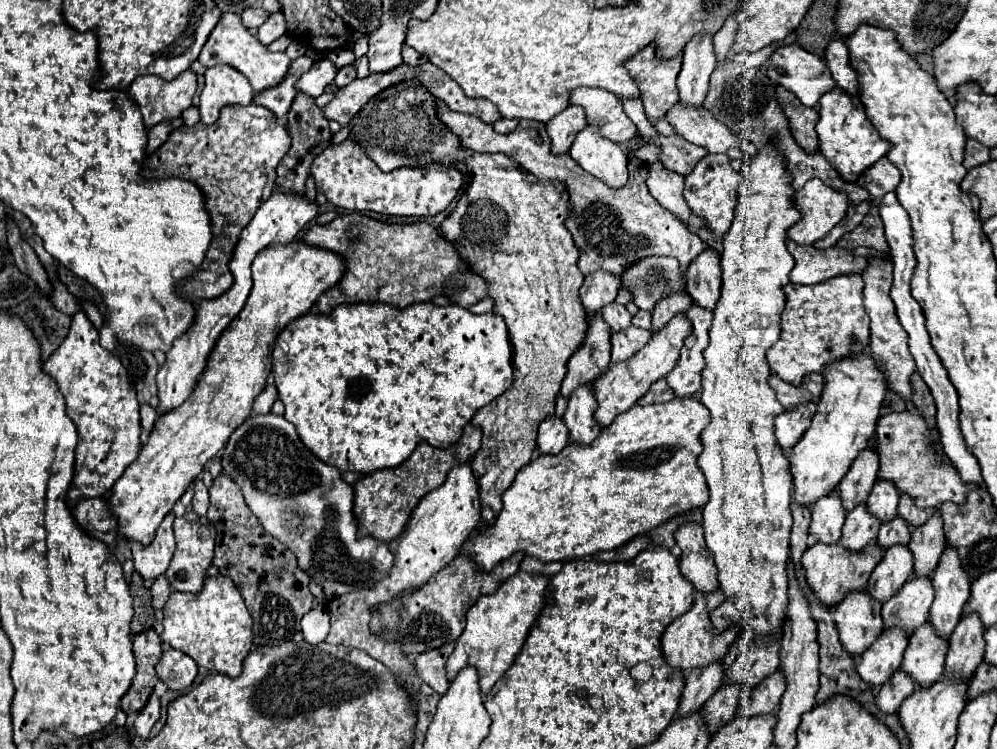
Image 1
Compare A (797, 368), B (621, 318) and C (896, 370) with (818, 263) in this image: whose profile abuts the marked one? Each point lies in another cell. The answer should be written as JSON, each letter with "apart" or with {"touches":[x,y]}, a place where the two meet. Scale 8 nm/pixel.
{"A":{"touches":[825,280]},"B":"apart","C":{"touches":[867,266]}}

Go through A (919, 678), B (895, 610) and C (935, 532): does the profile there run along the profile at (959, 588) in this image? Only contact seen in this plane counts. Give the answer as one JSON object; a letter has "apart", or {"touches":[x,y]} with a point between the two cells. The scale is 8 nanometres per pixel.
{"A":{"touches":[935,632]},"B":{"touches":[933,599]},"C":{"touches":[938,561]}}

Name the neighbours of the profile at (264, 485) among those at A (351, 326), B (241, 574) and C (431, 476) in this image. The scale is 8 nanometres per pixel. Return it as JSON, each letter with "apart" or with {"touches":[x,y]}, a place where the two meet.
{"A":{"touches":[308,447]},"B":{"touches":[263,526]},"C":{"touches":[357,524]}}

